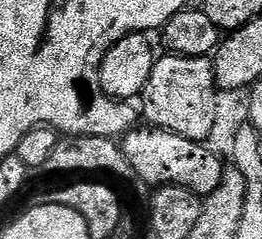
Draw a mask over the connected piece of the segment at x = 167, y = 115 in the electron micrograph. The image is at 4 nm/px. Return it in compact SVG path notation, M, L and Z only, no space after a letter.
M163 53L156 58L155 64L153 65L153 73L149 73L149 81L145 85L143 94L141 96L141 102L143 102L143 111L141 107L141 115L143 115L148 124L152 127L161 127L165 131L172 131L177 133L181 137L185 137L189 141L194 143L206 144L208 142L207 138L215 131L215 126L219 123L219 98L221 98L221 92L215 81L215 65L210 58L198 59L197 57L185 57L184 55L172 55L170 53Z

